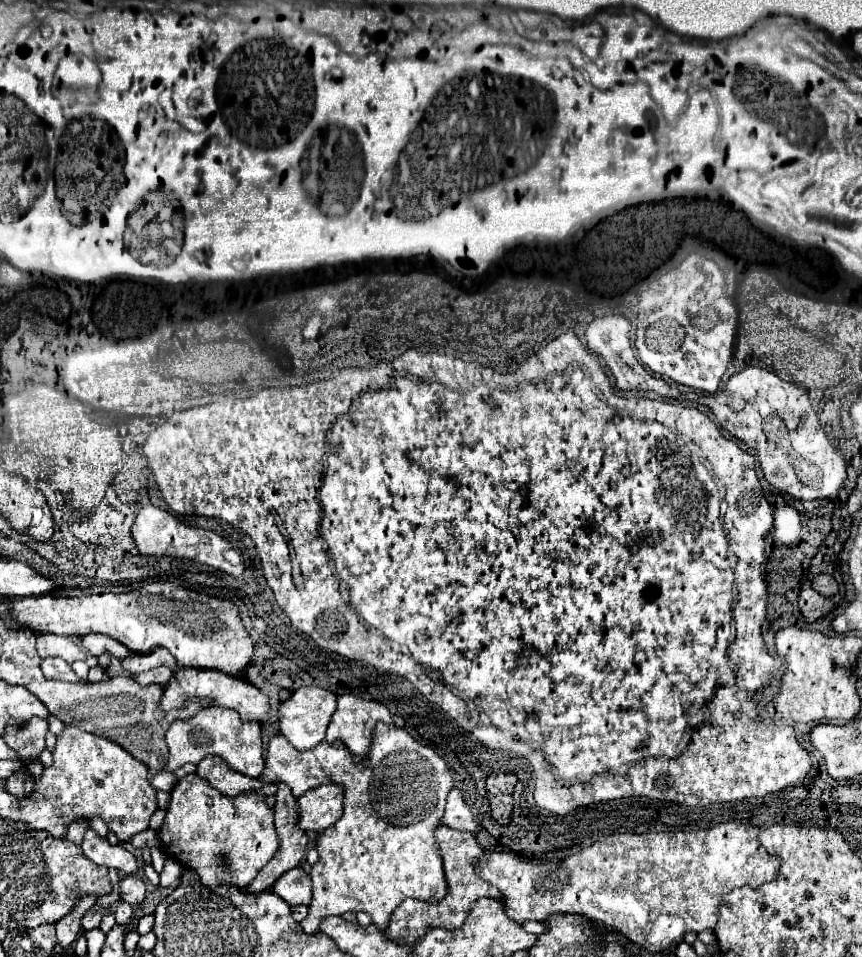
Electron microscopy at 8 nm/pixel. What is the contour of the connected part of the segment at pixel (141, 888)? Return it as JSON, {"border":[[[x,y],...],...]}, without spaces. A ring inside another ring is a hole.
{"border":[[[126,875],[120,881],[120,895],[122,895],[122,901],[128,901],[130,905],[140,905],[146,895],[146,885],[140,877]]]}

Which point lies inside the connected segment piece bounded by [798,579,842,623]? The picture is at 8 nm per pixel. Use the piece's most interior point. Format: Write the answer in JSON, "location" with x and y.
{"location":[813,606]}

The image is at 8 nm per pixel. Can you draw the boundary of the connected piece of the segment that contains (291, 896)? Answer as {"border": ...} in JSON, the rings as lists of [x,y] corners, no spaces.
{"border":[[[294,867],[286,871],[278,883],[274,883],[274,893],[280,895],[288,905],[308,905],[312,895],[310,875],[306,875],[302,867]]]}

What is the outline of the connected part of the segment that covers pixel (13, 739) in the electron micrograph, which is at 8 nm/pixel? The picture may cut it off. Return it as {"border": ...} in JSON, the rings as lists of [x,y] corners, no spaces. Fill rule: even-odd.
{"border":[[[32,717],[20,727],[6,727],[6,735],[2,739],[10,749],[14,749],[22,761],[30,757],[38,757],[38,753],[44,749],[44,737],[48,731],[48,721]]]}

